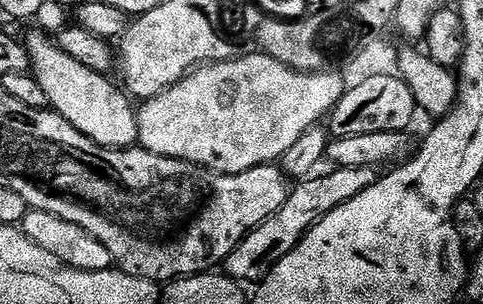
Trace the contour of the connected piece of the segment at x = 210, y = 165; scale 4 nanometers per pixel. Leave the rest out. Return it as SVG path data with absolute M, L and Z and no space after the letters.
M255 54L234 60L226 57L219 62L199 66L187 73L175 87L168 88L154 99L145 100L136 111L137 142L141 150L169 159L182 159L216 175L244 173L253 167L264 167L281 160L302 134L329 116L341 101L344 90L341 74L303 74L286 67L272 56Z

